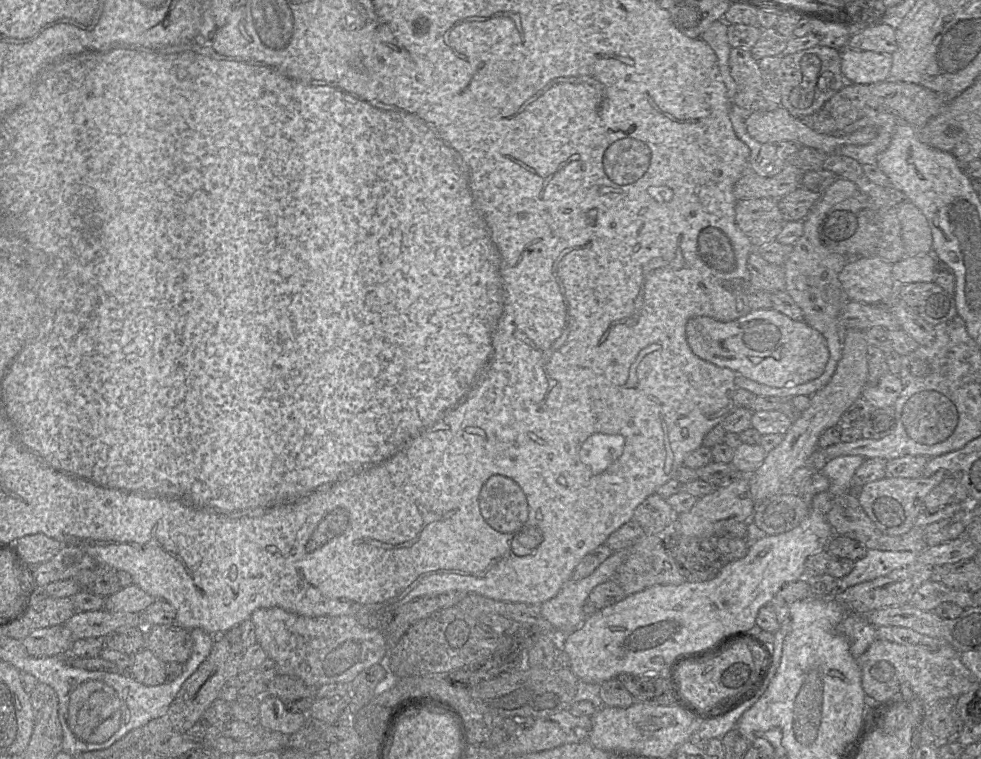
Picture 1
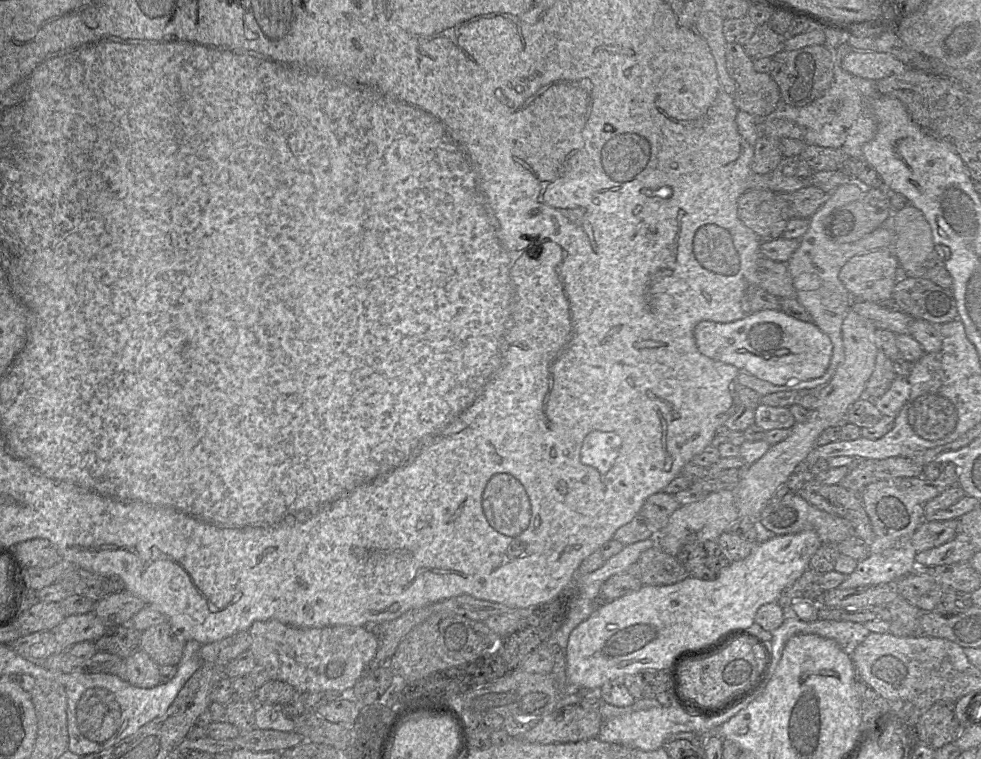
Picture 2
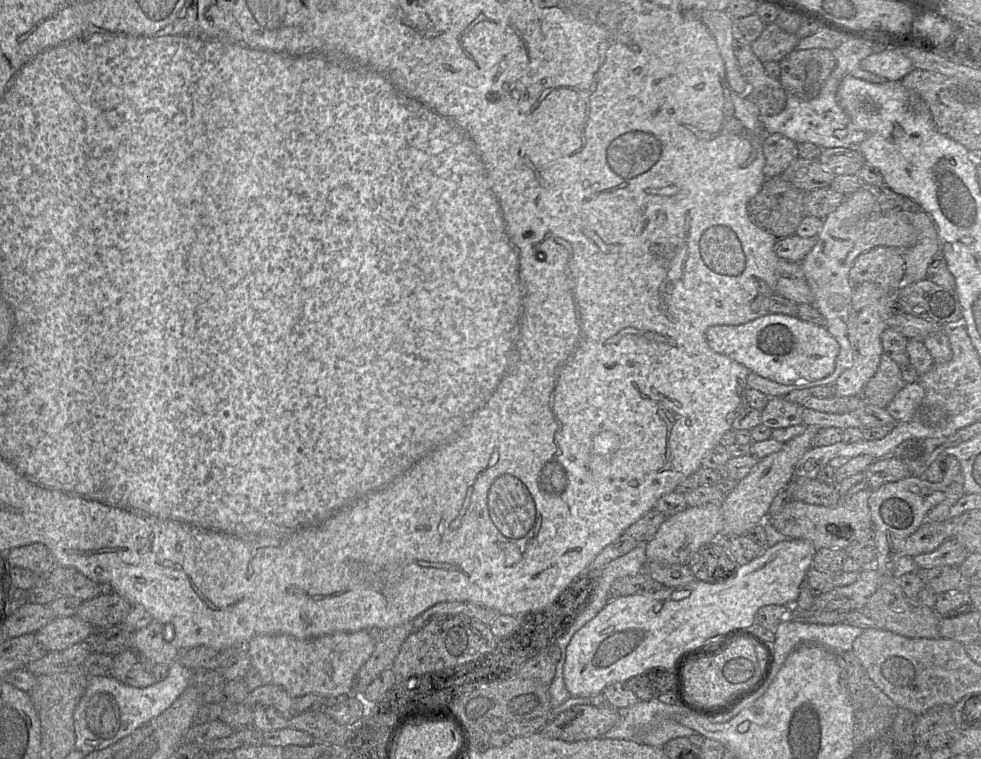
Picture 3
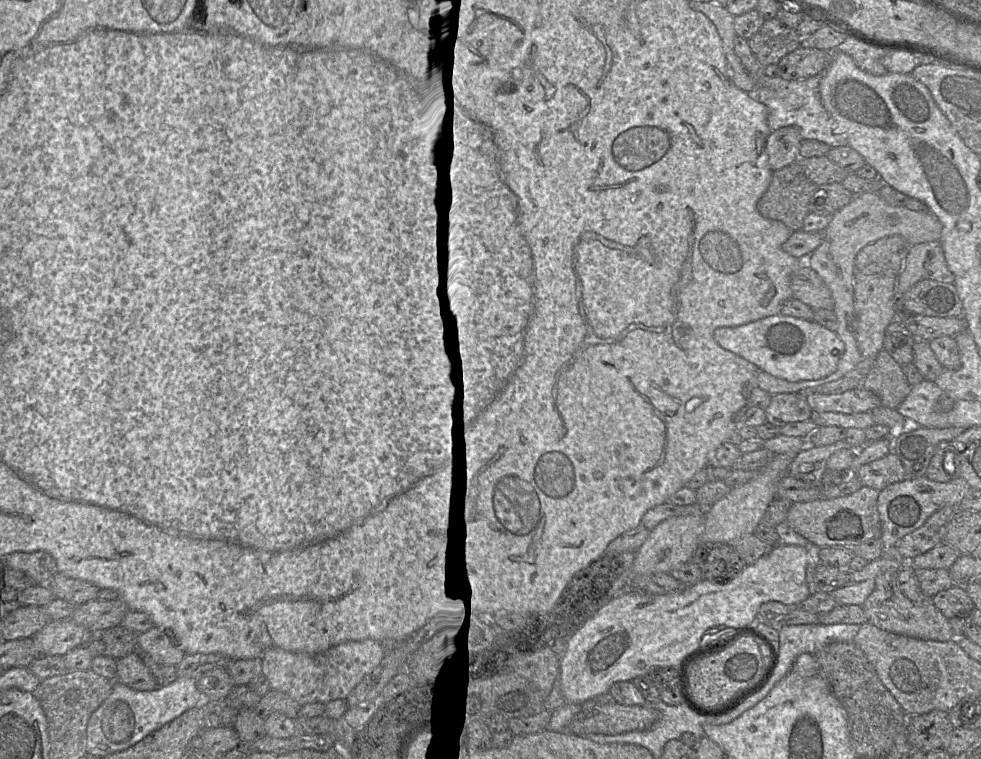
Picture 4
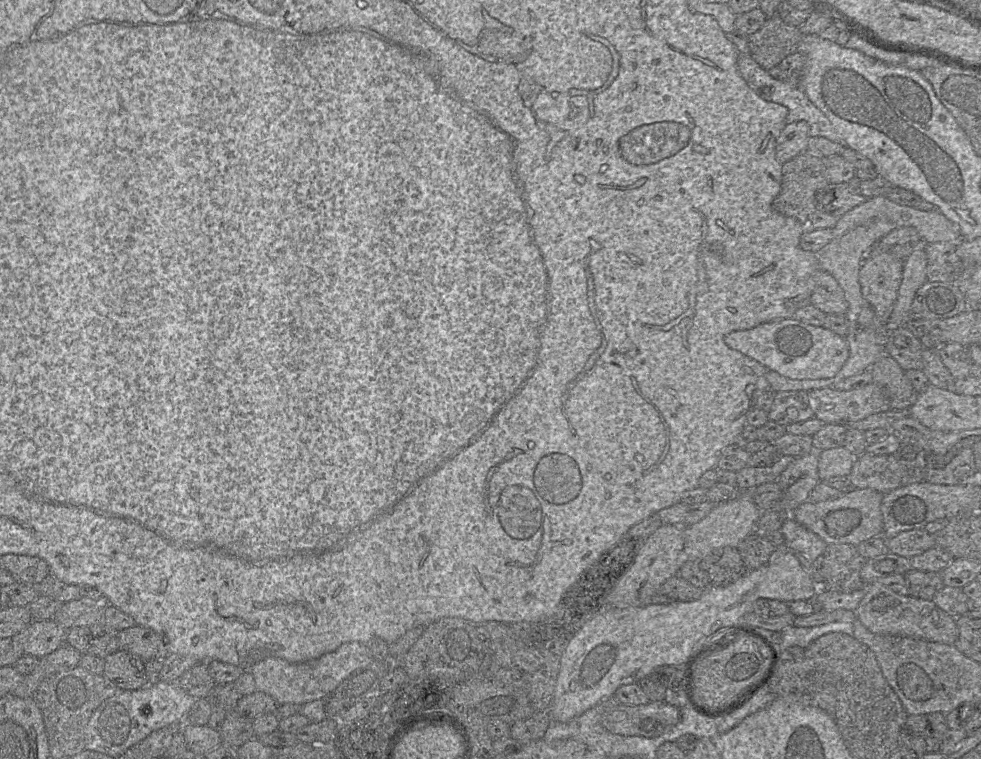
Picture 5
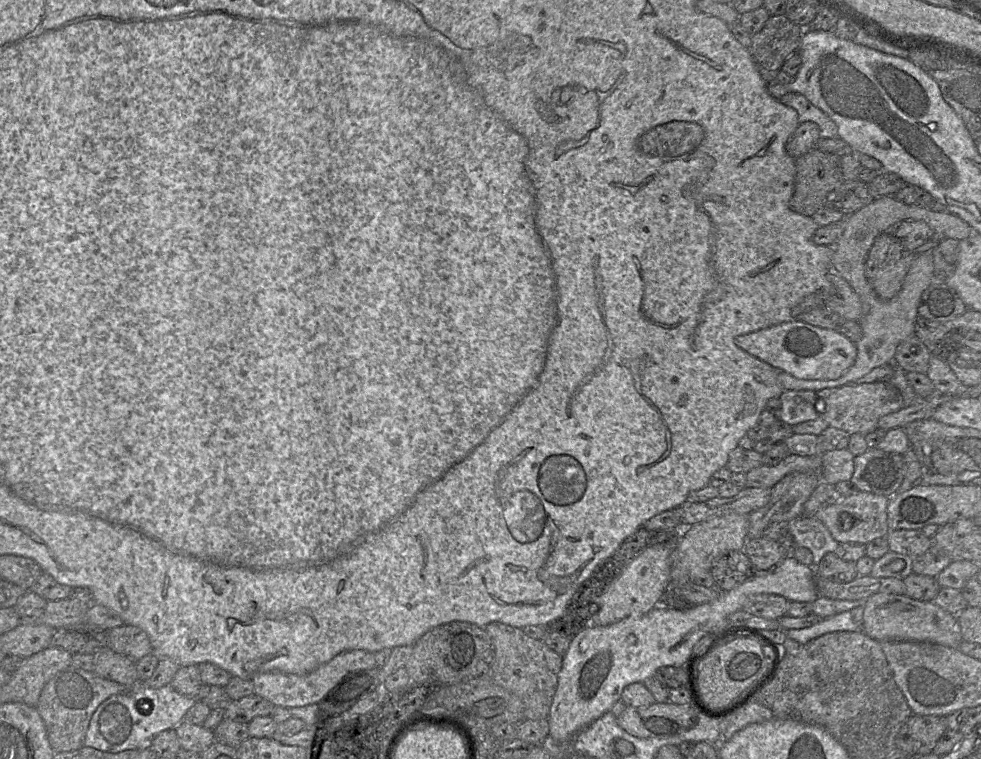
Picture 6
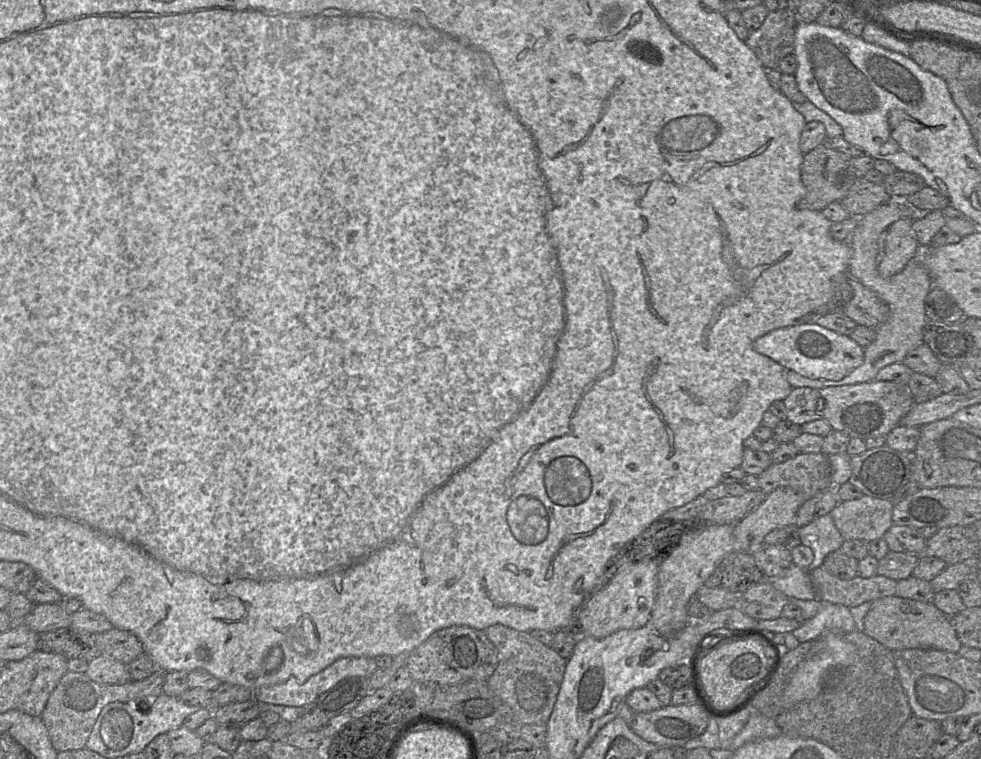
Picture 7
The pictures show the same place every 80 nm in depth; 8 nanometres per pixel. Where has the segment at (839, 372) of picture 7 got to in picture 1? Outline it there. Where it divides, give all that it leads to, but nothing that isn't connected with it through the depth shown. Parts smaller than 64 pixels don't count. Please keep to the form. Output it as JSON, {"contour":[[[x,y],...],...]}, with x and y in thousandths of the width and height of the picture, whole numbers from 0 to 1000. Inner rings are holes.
{"contour":[[[789,406],[766,408],[743,424],[722,416],[705,418],[699,427],[699,444],[713,472],[788,510],[830,501],[839,493],[845,474],[843,449],[834,435]]]}

